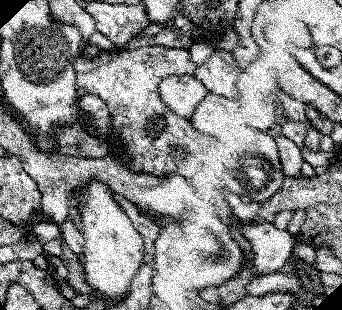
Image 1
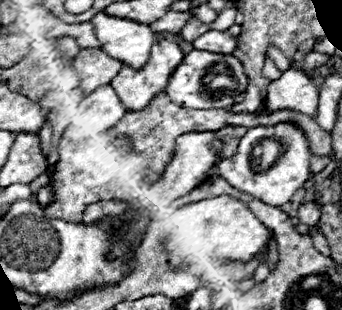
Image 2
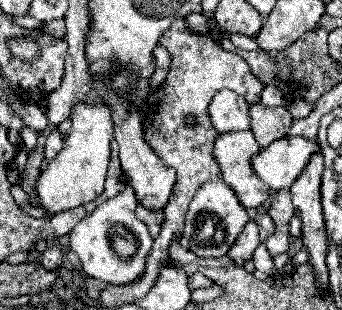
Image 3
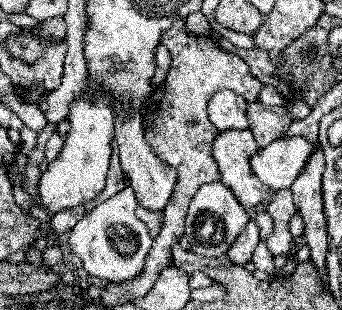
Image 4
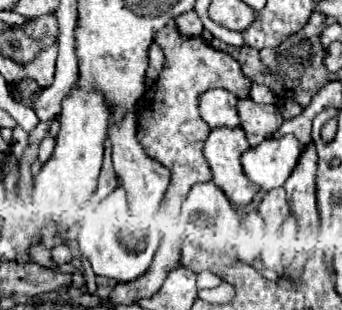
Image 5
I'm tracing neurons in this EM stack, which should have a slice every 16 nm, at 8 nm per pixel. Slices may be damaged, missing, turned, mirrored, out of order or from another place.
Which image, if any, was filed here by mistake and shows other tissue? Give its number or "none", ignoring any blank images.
none

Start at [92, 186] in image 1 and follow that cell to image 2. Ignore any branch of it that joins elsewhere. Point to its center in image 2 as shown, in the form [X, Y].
[223, 226]

